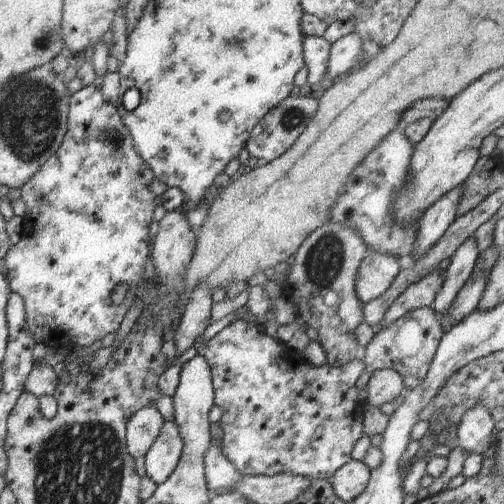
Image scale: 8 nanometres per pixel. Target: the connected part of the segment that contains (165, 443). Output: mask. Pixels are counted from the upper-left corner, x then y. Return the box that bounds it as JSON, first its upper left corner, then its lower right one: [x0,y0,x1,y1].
[145,421,182,484]

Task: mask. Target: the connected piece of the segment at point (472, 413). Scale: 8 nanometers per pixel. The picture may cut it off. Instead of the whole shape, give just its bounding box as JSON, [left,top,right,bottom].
[457,407,494,455]

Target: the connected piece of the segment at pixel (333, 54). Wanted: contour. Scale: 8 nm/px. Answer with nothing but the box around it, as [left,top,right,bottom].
[324,32,364,80]

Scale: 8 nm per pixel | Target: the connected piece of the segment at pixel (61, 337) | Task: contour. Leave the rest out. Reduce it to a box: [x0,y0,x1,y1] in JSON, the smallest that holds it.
[4,84,158,348]

